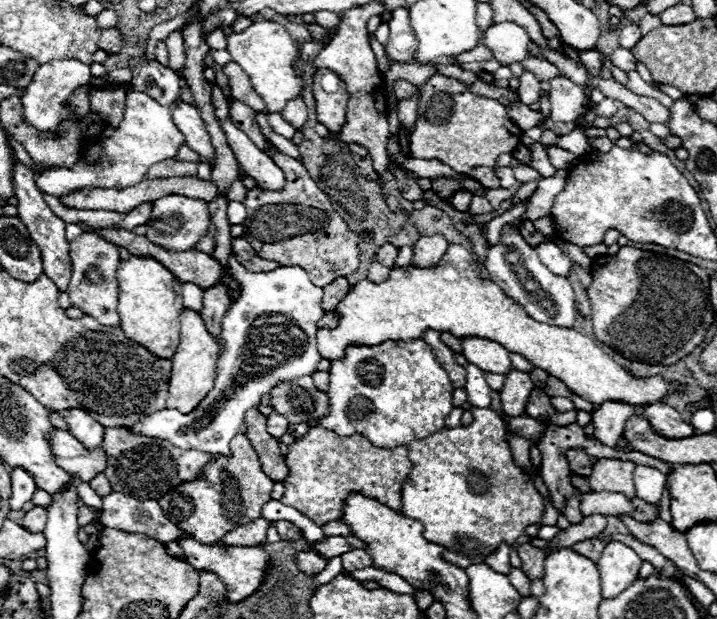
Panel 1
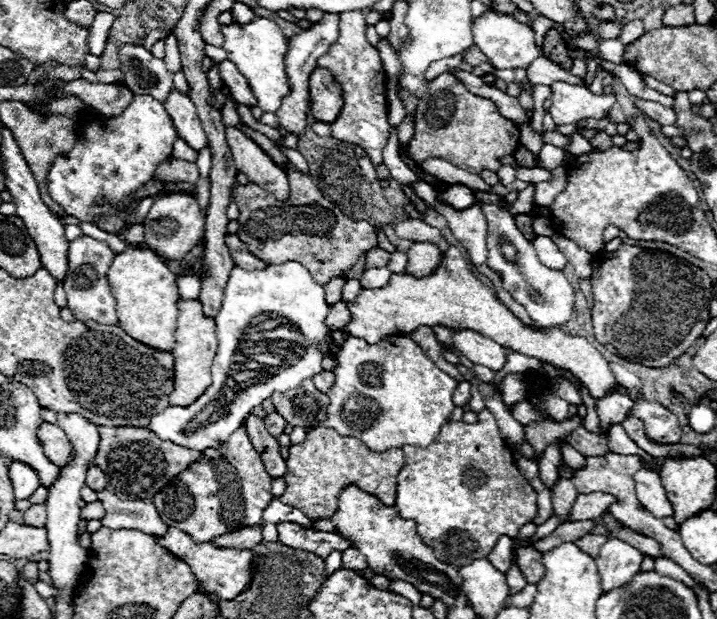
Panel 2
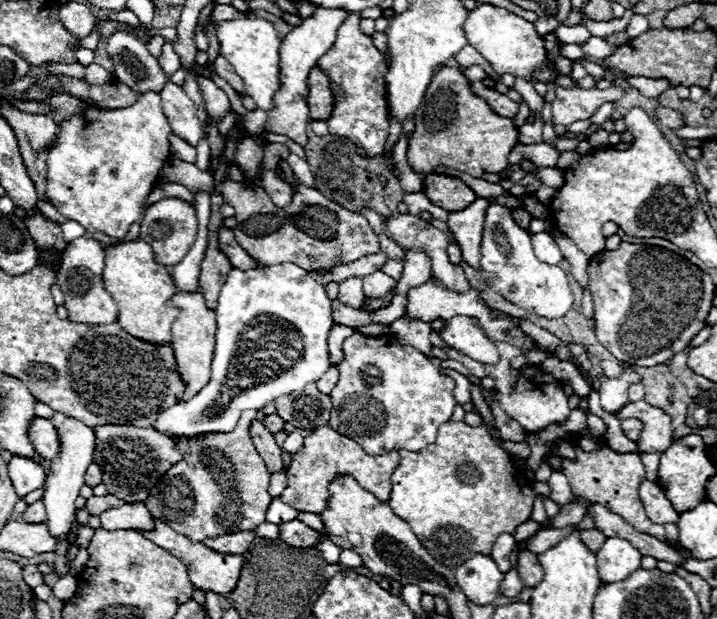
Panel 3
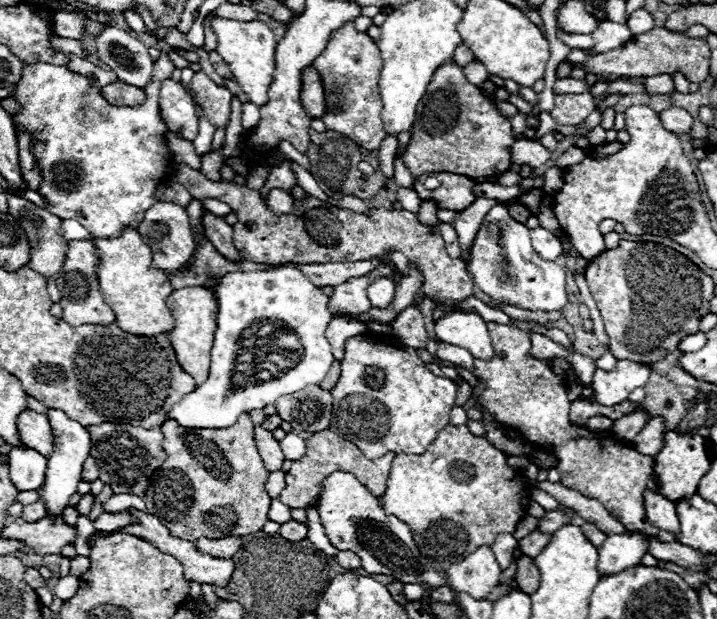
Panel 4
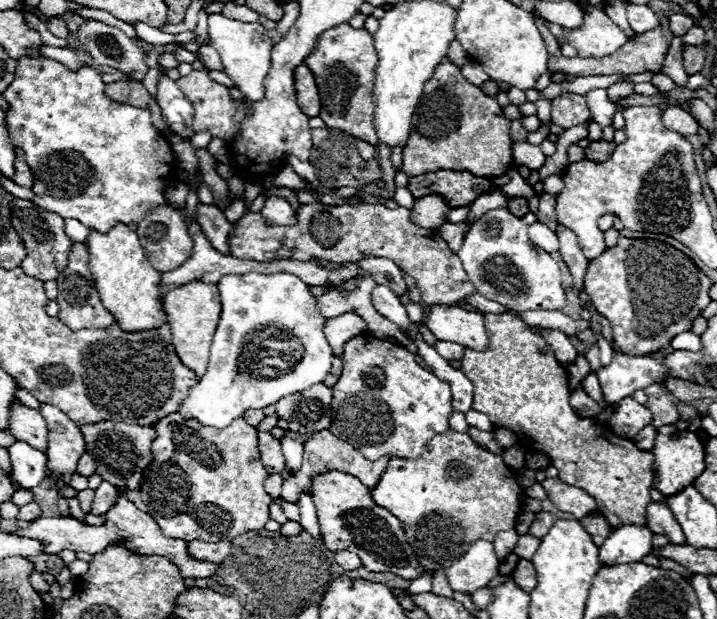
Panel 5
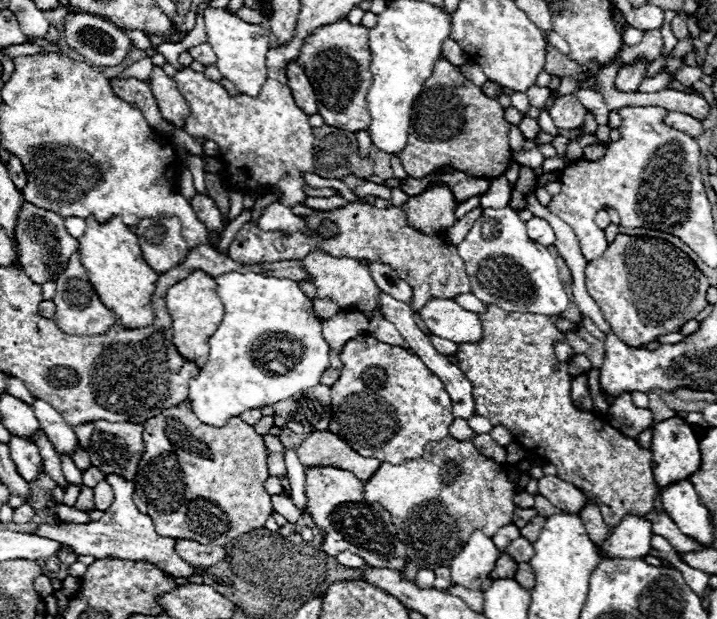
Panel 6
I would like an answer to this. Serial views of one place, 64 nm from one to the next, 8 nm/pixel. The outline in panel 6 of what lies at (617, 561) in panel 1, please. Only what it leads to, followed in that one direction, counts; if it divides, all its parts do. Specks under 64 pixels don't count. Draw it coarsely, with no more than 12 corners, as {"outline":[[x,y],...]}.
{"outline":[[628,514],[612,528],[604,552],[642,558],[650,550],[650,520]]}

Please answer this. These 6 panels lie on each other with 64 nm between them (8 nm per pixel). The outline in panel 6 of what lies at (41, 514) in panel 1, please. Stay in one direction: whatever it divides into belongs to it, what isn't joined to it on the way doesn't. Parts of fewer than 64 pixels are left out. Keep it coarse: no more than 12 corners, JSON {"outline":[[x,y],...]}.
{"outline":[[30,504],[14,510],[12,522],[26,524],[36,516]]}

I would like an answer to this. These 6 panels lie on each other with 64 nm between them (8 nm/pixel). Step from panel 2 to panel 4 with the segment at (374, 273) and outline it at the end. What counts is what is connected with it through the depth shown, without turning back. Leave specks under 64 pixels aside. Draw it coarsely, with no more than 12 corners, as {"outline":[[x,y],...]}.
{"outline":[[378,278],[368,286],[374,308],[388,308],[382,302],[394,298],[392,280]]}

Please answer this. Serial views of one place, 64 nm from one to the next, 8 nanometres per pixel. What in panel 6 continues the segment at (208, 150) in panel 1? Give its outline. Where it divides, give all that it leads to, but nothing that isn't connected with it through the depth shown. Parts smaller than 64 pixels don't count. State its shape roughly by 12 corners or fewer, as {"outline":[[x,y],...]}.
{"outline":[[154,66],[148,78],[164,120],[182,128],[186,100],[176,82]]}

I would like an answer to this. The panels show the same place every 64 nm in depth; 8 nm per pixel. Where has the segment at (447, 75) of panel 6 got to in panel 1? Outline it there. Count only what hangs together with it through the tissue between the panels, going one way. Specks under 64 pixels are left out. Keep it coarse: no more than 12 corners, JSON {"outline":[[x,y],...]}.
{"outline":[[436,74],[412,158],[496,168],[522,130],[492,98]]}

